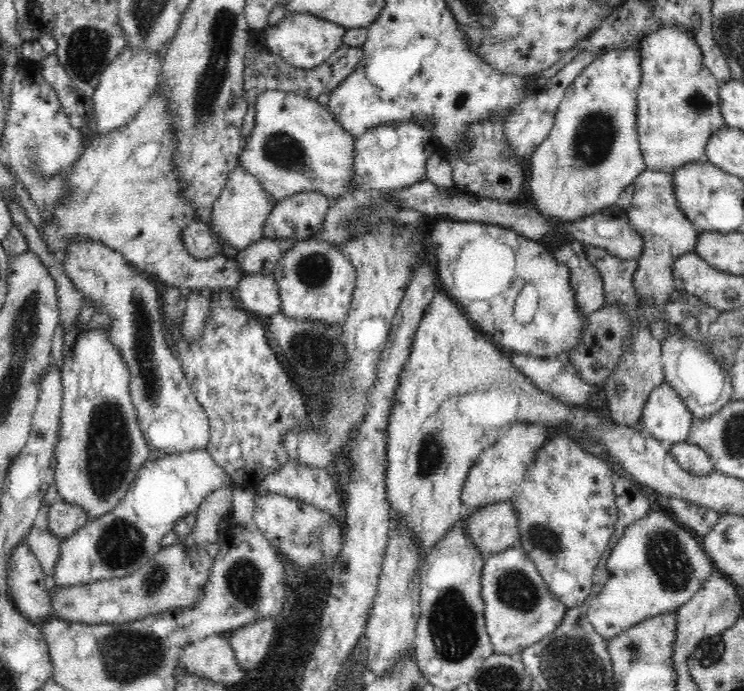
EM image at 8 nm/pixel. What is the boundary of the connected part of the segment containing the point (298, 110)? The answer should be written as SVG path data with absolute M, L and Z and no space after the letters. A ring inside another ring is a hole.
M266 91L263 92L255 104L255 127L250 133L249 137L245 138L241 146L241 155L239 156L239 164L243 170L247 170L253 174L262 183L262 187L266 189L268 195L271 196L273 202L279 202L283 198L290 195L298 194L299 192L316 191L322 193L328 199L339 197L348 191L353 191L352 180L353 176L353 156L354 156L354 143L356 138L350 136L335 120L330 112L327 111L327 106L320 104L317 99L309 99L305 96L294 94L293 92L284 91Z

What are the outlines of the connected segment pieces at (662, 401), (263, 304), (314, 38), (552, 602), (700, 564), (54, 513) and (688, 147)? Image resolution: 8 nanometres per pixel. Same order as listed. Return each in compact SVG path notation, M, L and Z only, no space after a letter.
M664 380L648 395L642 418L634 429L662 442L684 442L692 430L692 420L694 416L680 395Z
M273 274L244 275L237 286L239 301L243 308L257 317L272 317L280 313L282 302L278 293L278 284Z
M307 12L289 13L278 24L264 28L264 45L272 54L281 56L288 64L302 69L320 66L342 43L346 27Z
M519 545L485 556L481 585L485 627L496 654L519 655L525 648L554 632L568 609L551 593L536 564Z
M650 511L644 518L636 520L632 526L628 527L609 556L607 569L610 573L614 572L614 576L609 577L602 592L590 603L587 610L587 619L596 632L605 639L611 639L612 636L643 620L664 612L676 612L683 604L686 604L716 570L706 551L701 547L700 541L672 515L663 511Z
M66 501L54 502L47 513L49 532L65 539L82 528L89 520L87 512L77 504Z
M665 25L643 37L639 51L642 76L637 96L636 128L646 168L673 174L675 168L683 167L686 163L708 162L705 151L708 139L712 132L726 124L720 110L720 83L706 70L701 48L694 35L684 26Z

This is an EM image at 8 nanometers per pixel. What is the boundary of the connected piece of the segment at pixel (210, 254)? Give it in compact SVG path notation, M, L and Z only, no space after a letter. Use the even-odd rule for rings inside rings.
M194 220L181 233L186 250L192 256L198 260L216 260L216 254L222 246L217 243L209 223Z

